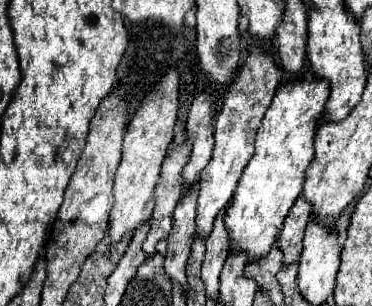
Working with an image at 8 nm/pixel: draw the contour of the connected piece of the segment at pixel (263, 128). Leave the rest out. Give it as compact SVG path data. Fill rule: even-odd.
M298 78L280 86L274 94L274 100L256 132L256 152L244 168L224 218L226 228L230 230L230 250L242 250L248 260L258 260L270 252L288 210L302 194L306 168L314 158L316 122L324 112L328 96L330 84L322 78Z

